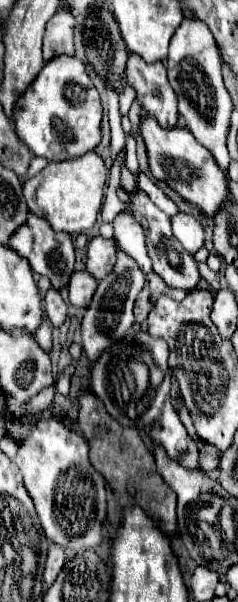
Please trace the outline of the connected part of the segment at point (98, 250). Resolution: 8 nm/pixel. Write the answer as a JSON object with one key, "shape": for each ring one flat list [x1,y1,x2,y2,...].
{"shape":[[101,235,93,237,87,245,87,271,97,279,105,279,117,261,117,243,113,239,103,239]]}

